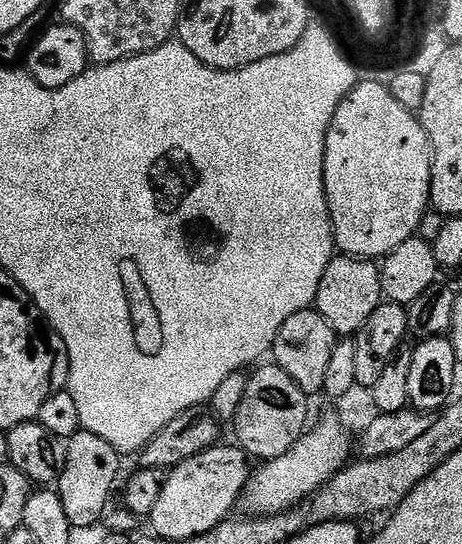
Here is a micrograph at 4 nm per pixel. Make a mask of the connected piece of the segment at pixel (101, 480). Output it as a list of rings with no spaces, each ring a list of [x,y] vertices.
[[[79,429],[72,438],[66,439],[67,459],[65,472],[57,483],[57,492],[61,496],[61,505],[69,515],[69,524],[77,528],[95,528],[104,521],[112,505],[111,493],[116,493],[119,478],[119,462],[121,455],[112,446],[105,444],[101,436],[93,436],[93,432]]]

